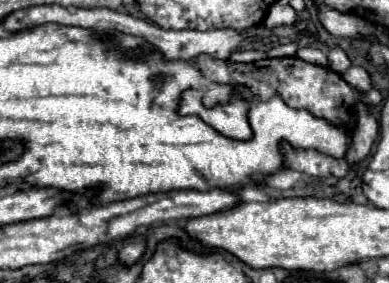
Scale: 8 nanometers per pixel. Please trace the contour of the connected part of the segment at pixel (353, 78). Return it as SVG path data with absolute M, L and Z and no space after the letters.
M347 68L341 78L351 86L355 88L357 92L365 94L371 90L371 80L369 80L369 74L363 70L363 68Z

